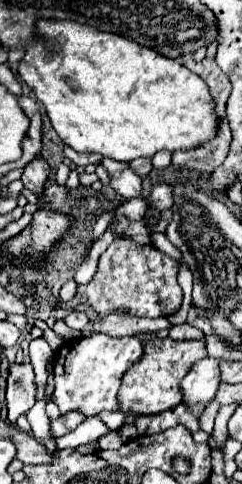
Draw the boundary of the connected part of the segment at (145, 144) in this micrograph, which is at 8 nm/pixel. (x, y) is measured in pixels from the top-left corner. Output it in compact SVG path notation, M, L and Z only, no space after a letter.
M39 19L35 23L35 41L25 49L17 73L45 105L57 135L81 153L101 153L115 161L133 161L137 157L153 157L161 149L193 149L217 133L219 119L213 111L215 105L209 87L199 75L181 67L175 59L157 55L153 49L73 19Z

